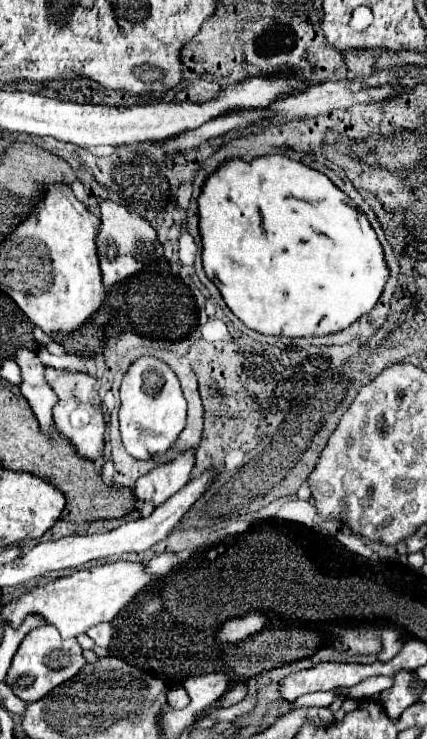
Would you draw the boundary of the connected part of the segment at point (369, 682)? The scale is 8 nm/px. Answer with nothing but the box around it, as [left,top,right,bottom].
[343,676,393,698]

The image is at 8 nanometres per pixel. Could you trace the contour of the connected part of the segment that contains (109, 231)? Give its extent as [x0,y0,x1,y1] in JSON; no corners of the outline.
[97,202,163,288]

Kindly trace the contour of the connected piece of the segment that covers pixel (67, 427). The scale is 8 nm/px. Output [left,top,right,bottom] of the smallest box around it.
[45,368,105,462]

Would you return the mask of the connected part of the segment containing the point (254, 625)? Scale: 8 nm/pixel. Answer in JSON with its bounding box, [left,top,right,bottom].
[217,614,267,642]

